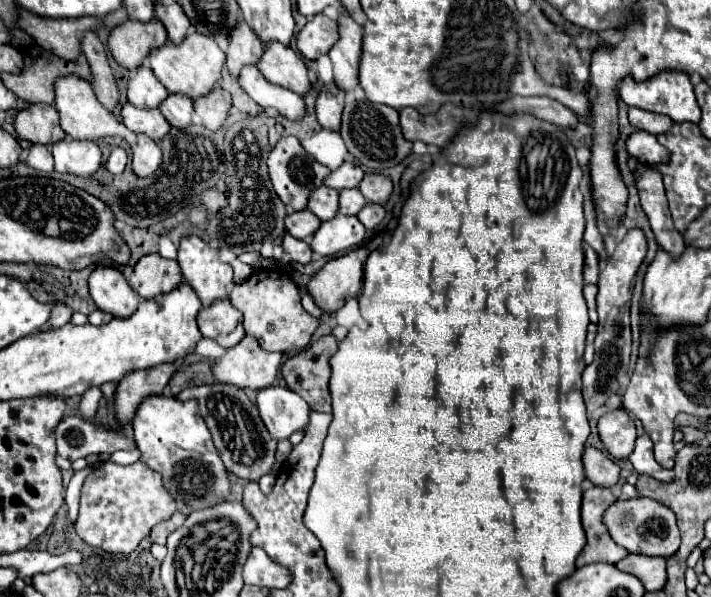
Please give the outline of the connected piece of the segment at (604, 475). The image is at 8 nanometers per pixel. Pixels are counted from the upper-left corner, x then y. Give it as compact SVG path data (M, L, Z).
M585 447L583 453L585 477L599 487L613 487L619 481L619 465L615 465L605 453L595 447Z

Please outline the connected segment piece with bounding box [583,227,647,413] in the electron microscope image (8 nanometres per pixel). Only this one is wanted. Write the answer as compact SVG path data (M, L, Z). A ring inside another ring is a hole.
M631 229L617 243L613 255L607 259L601 275L599 275L599 293L597 293L597 313L599 313L599 331L595 337L595 359L583 371L583 399L587 411L595 411L605 401L619 391L619 373L629 371L629 355L631 355L631 327L629 327L629 307L635 285L635 275L639 265L647 255L647 239L641 229Z

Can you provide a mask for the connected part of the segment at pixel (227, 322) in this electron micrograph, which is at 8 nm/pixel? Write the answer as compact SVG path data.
M219 299L219 303L203 307L197 315L197 325L203 337L217 341L225 349L237 345L245 337L243 315L231 305L229 299Z

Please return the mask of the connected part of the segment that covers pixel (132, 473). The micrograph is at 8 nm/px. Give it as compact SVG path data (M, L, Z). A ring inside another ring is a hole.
M107 461L97 465L81 487L75 531L91 547L127 555L135 551L141 539L145 539L157 523L167 521L175 511L175 499L171 499L171 493L163 487L163 477L157 471L149 469L143 461L127 467Z

